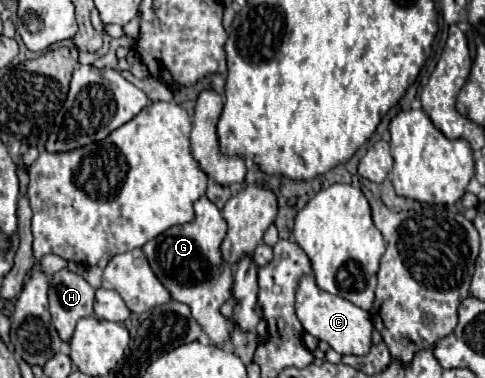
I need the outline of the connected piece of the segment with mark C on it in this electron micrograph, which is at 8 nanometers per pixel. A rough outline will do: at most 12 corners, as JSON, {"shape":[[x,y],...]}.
{"shape":[[296,290],[296,316],[338,354],[370,352],[370,314],[320,290]]}

